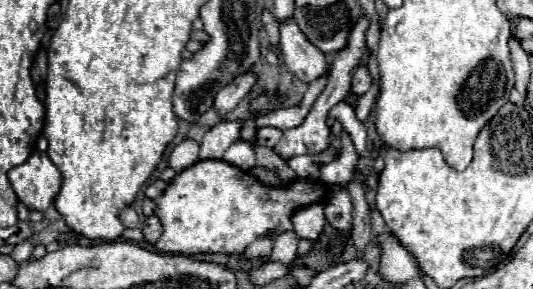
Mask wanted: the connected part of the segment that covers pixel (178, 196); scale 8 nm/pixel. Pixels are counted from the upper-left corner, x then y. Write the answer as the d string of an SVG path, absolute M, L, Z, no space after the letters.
M198 160L198 164L182 170L174 176L174 180L168 184L162 196L158 196L156 202L156 216L162 222L162 236L154 244L156 250L168 252L168 254L242 254L250 242L254 242L258 236L268 234L270 230L276 230L276 234L282 234L286 230L292 230L290 216L296 212L296 208L302 208L312 202L326 202L328 188L322 184L316 184L312 180L294 180L292 184L270 188L264 186L256 176L250 172L244 172L224 160Z

